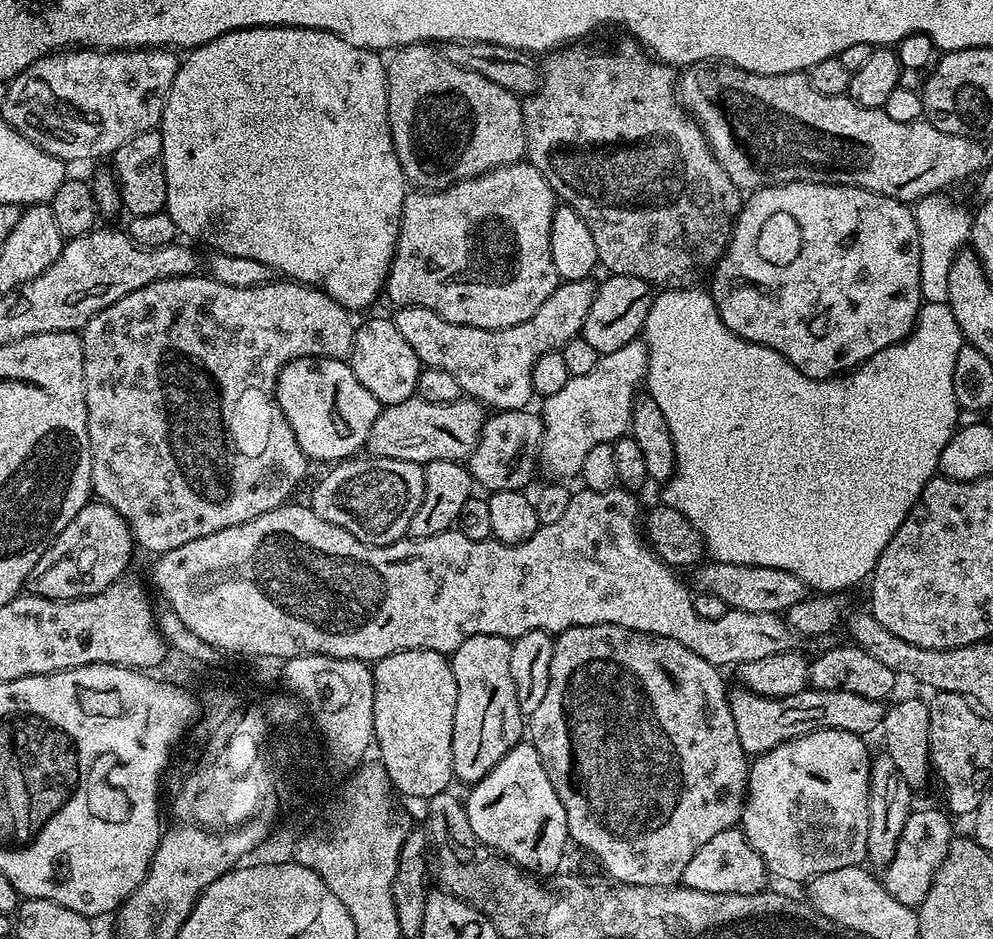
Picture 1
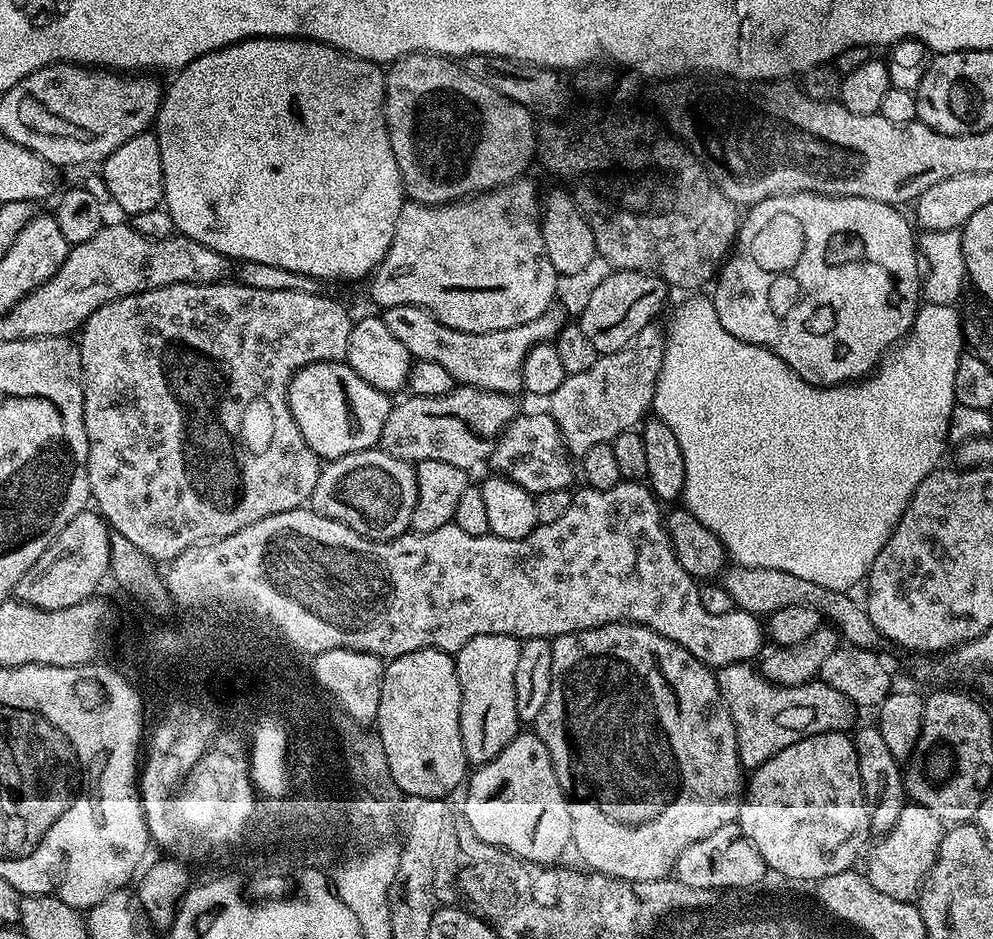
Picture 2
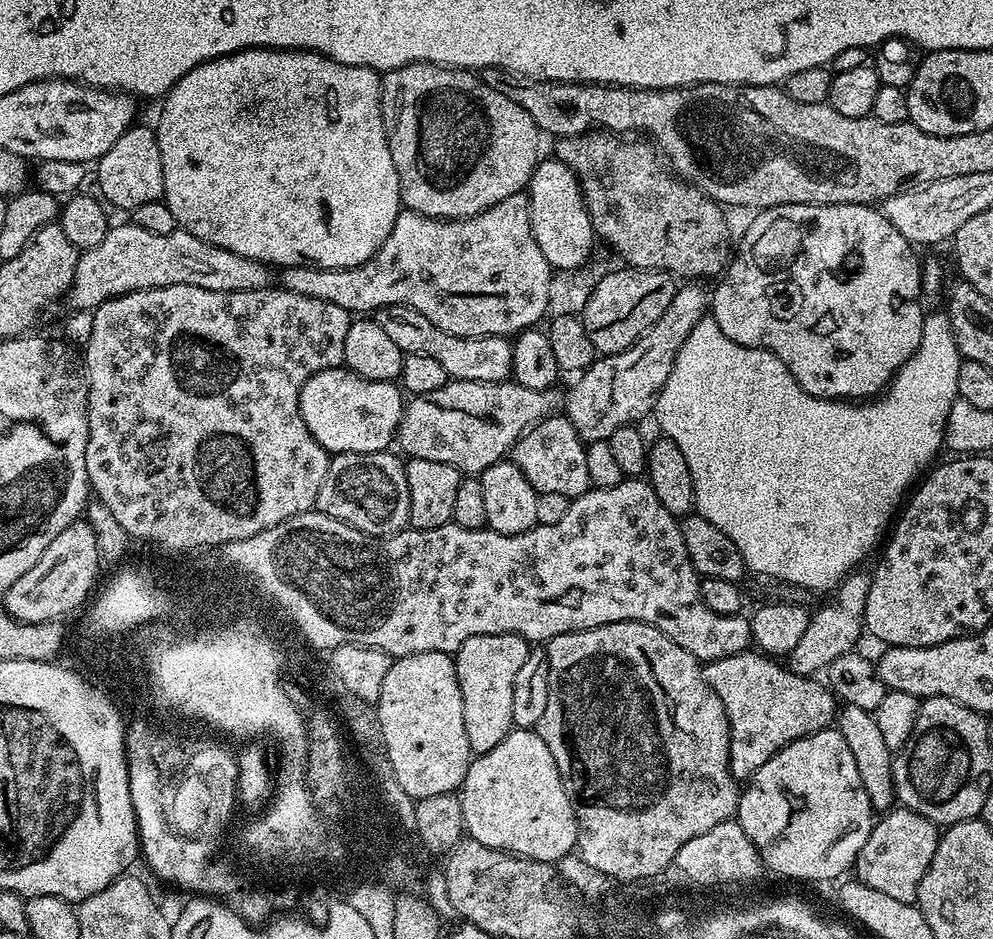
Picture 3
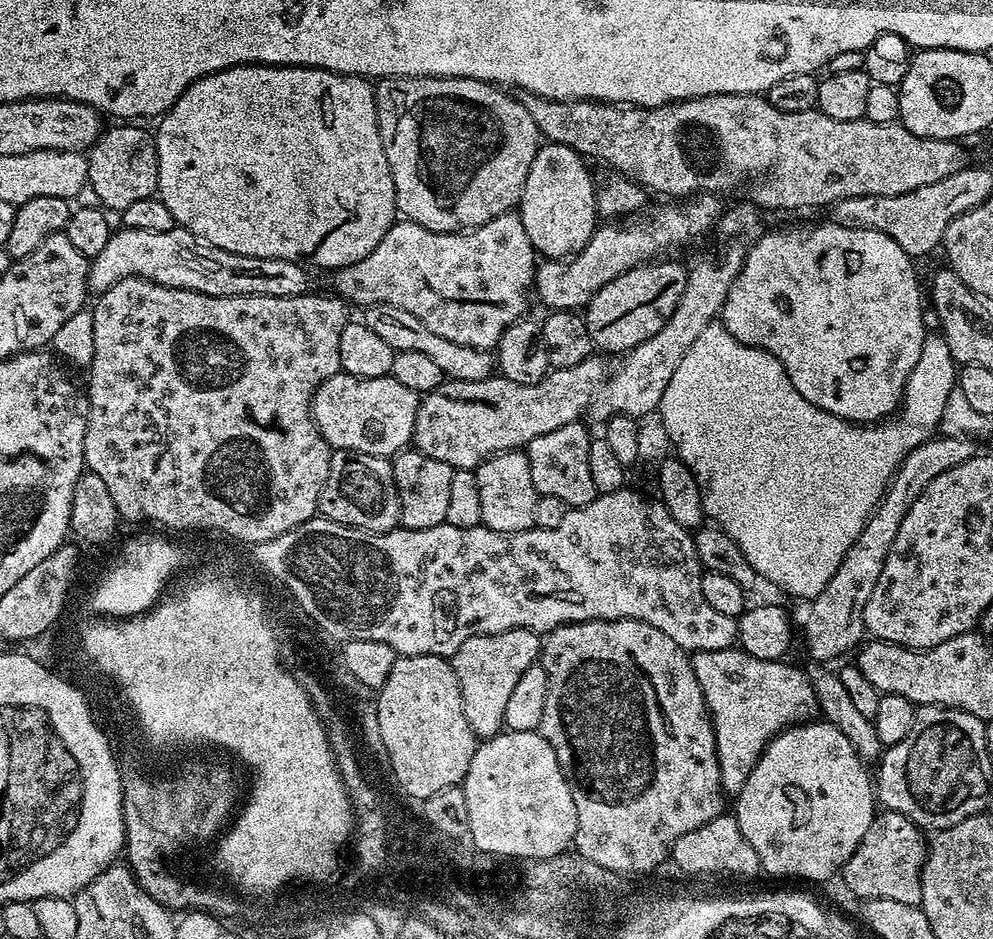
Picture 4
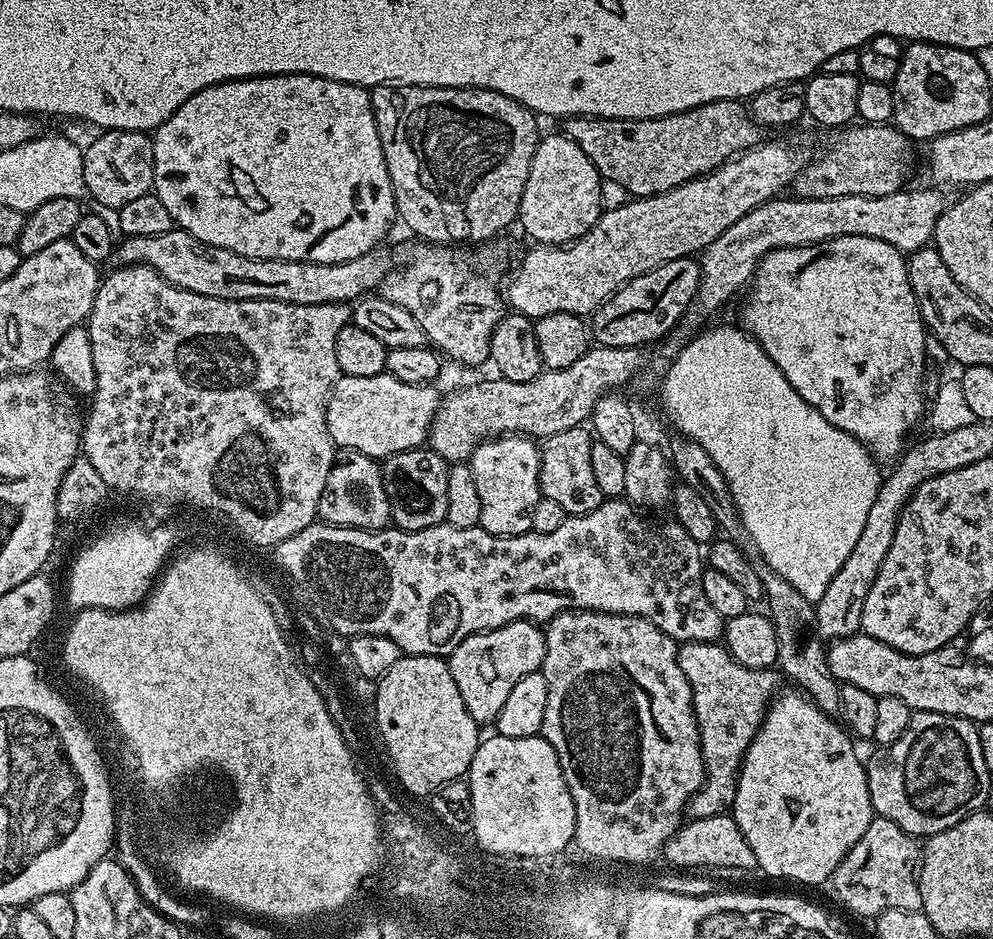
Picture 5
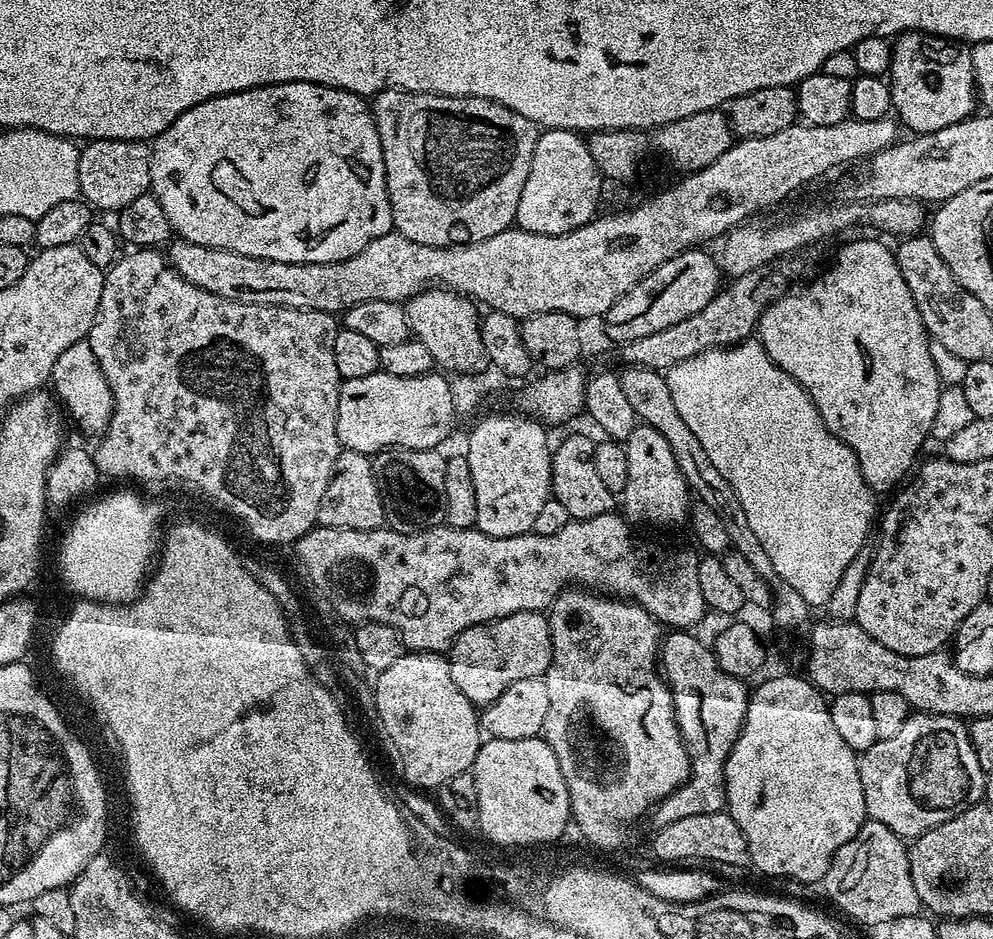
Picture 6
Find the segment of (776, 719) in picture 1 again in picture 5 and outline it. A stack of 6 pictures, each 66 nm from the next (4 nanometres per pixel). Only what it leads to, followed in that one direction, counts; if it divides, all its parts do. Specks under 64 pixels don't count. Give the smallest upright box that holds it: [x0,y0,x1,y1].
[676,642,782,820]

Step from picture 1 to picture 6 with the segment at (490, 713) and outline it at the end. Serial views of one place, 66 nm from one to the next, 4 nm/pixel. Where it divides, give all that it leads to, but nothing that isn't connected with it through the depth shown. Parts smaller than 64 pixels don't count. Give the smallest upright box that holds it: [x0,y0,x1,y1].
[447,612,552,705]

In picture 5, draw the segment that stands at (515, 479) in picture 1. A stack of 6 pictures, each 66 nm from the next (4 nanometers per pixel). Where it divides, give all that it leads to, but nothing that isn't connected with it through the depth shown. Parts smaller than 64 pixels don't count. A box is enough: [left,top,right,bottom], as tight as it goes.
[540,426,606,516]

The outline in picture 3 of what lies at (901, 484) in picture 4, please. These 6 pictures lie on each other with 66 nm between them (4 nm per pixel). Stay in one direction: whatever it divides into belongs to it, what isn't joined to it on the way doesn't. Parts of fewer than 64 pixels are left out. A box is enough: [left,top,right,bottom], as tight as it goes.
[786,570,871,676]

